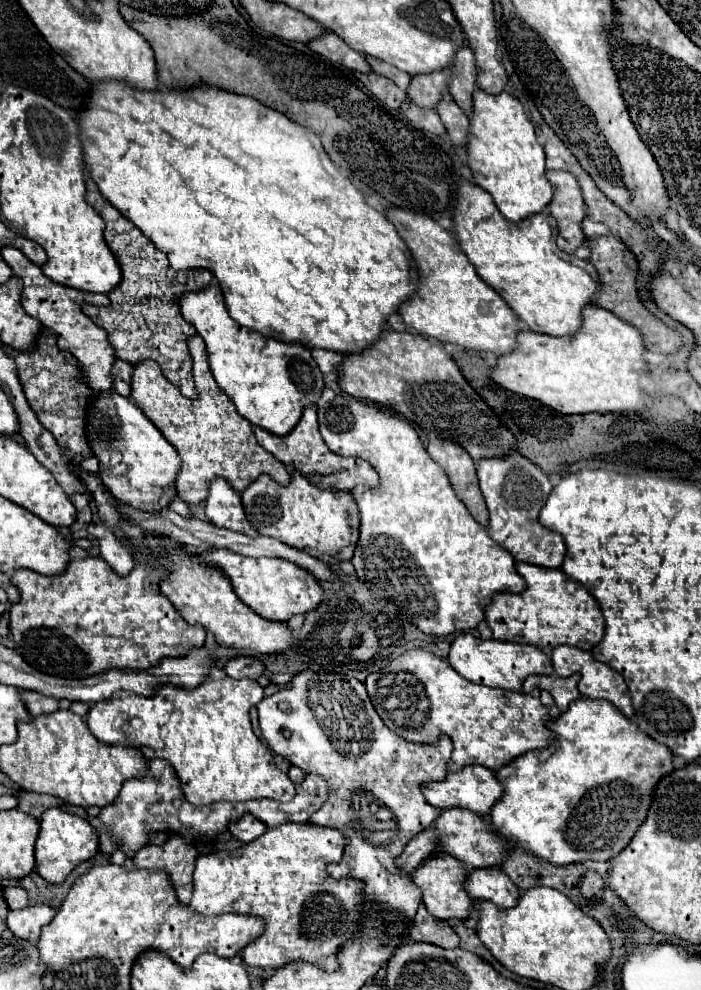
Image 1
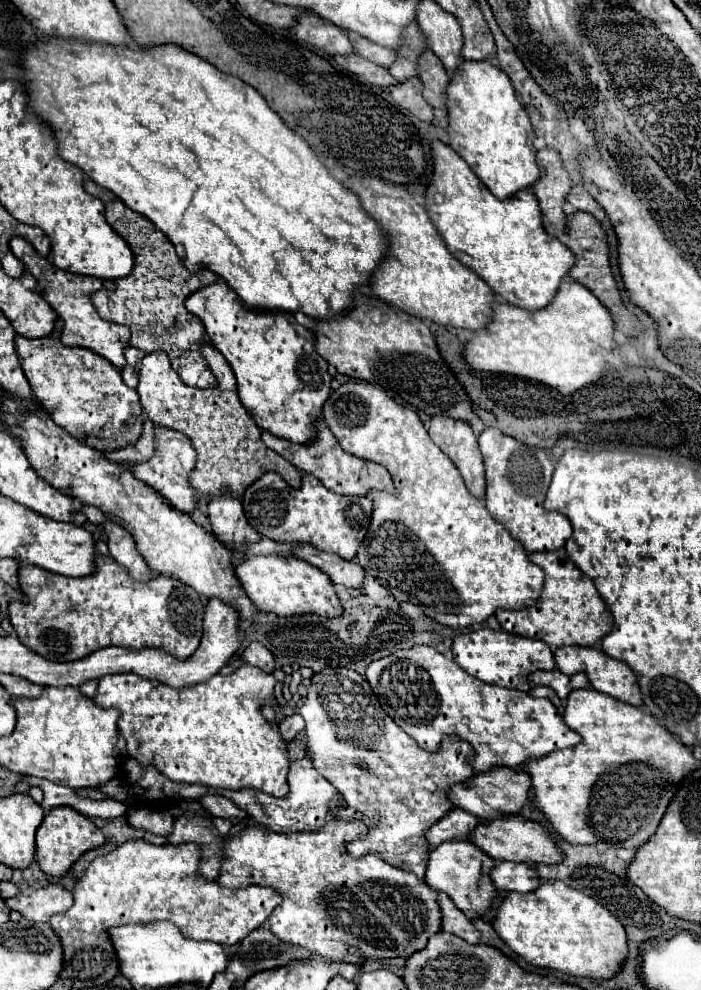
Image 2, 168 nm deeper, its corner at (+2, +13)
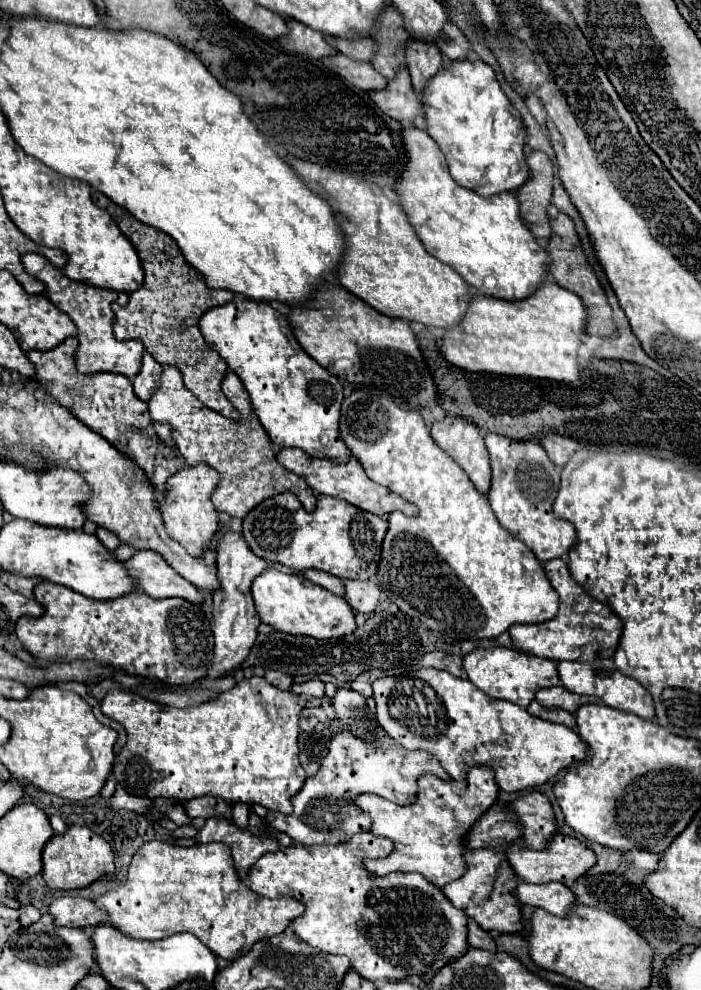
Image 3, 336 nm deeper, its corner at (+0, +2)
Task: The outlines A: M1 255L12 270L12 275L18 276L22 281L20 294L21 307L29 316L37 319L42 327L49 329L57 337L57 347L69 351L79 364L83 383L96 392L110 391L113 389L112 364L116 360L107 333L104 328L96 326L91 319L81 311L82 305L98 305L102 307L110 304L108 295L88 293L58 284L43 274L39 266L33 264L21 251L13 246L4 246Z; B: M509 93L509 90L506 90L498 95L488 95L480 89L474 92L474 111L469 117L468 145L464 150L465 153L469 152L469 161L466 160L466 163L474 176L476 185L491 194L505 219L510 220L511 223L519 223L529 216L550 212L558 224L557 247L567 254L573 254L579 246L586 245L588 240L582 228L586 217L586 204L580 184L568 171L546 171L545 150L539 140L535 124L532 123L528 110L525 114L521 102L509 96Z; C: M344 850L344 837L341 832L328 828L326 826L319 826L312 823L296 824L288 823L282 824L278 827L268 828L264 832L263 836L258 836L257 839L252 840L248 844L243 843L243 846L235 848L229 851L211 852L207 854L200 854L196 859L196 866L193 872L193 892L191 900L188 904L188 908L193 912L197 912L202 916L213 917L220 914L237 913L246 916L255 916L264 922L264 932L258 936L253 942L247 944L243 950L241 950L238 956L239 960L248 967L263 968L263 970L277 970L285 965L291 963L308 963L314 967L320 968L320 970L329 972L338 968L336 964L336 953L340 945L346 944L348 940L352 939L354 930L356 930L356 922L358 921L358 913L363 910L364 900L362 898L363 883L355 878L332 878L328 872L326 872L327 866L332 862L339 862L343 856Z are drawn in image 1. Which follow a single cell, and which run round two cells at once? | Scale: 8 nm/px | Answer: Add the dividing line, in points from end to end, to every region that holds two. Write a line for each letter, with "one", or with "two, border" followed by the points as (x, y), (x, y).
A: one
B: two, border (546, 171), (546, 177), (553, 191), (552, 198), (546, 209), (547, 211)
C: one

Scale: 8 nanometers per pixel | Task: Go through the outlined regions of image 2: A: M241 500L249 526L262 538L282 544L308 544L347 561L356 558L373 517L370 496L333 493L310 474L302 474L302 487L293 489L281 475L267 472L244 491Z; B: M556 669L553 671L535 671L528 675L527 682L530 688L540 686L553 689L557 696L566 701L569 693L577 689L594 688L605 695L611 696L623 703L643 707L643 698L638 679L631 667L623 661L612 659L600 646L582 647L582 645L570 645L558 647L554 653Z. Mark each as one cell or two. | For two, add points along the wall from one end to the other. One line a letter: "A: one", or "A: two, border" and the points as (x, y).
A: one
B: two, border (556, 668), (569, 675), (582, 672), (591, 686)

